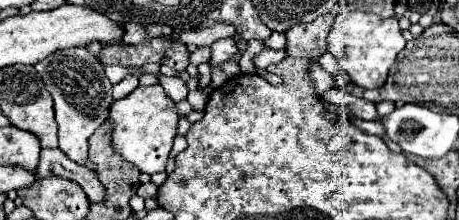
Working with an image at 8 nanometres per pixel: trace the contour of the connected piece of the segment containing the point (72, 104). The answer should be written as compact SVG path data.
M73 47L57 51L57 67L55 67L55 55L49 55L35 65L35 71L41 75L49 95L55 101L55 119L59 125L59 149L71 161L93 169L91 163L87 163L87 139L107 119L109 103L113 101L111 81L103 71L103 63L87 47Z

